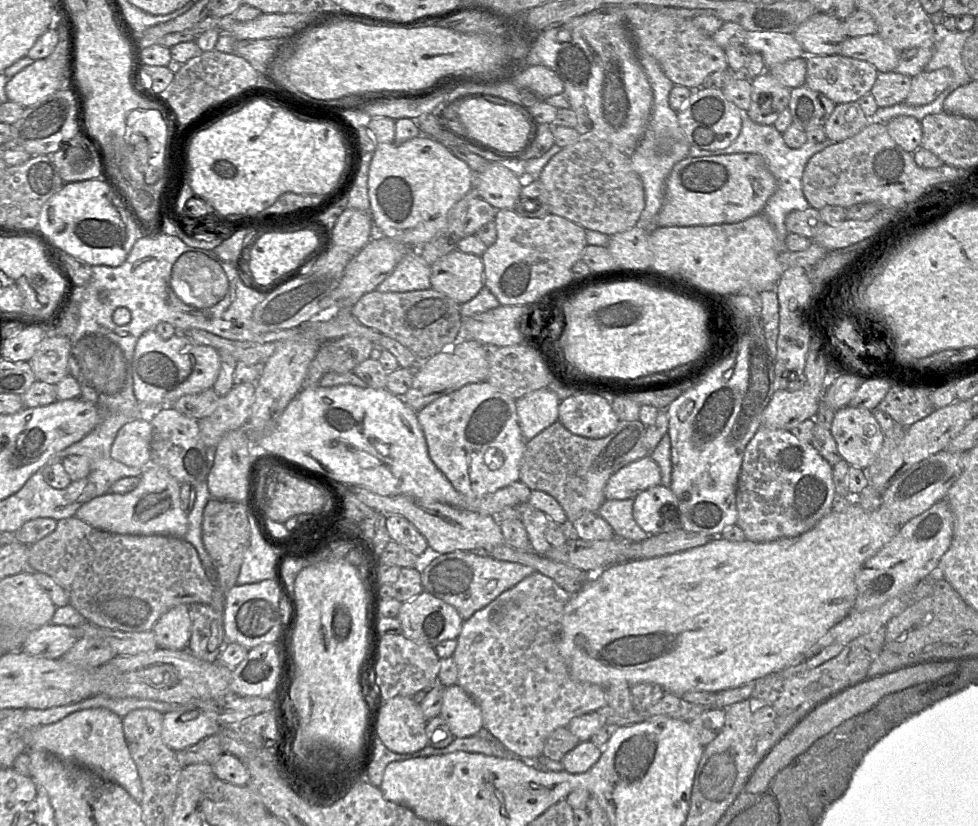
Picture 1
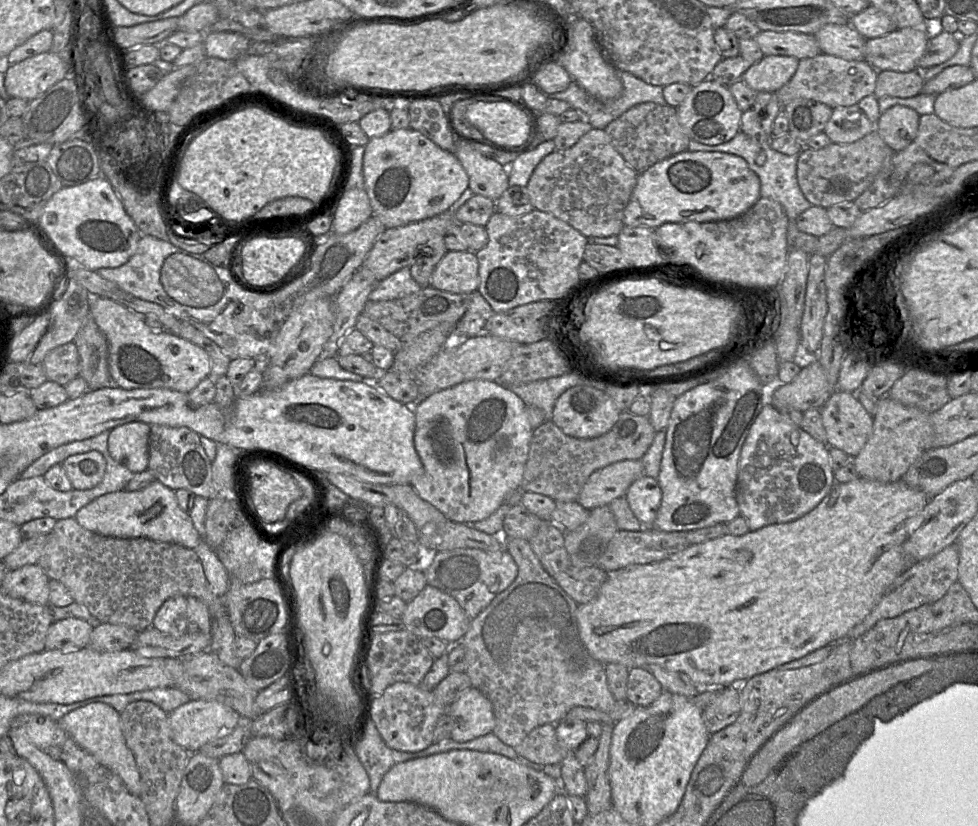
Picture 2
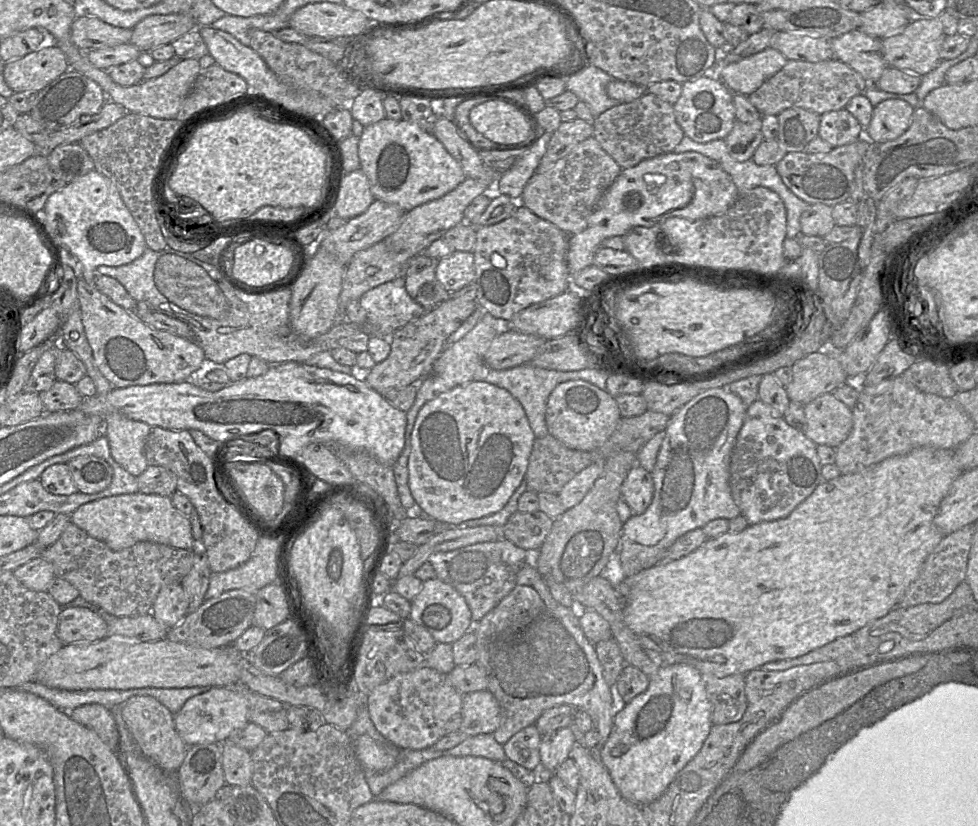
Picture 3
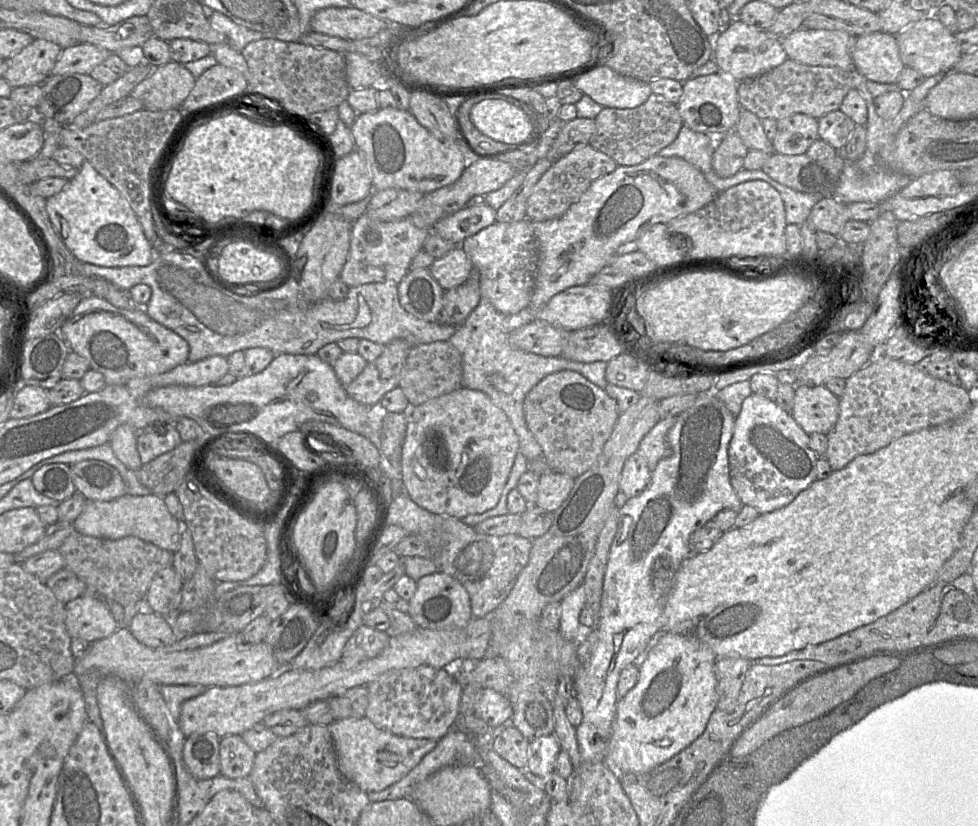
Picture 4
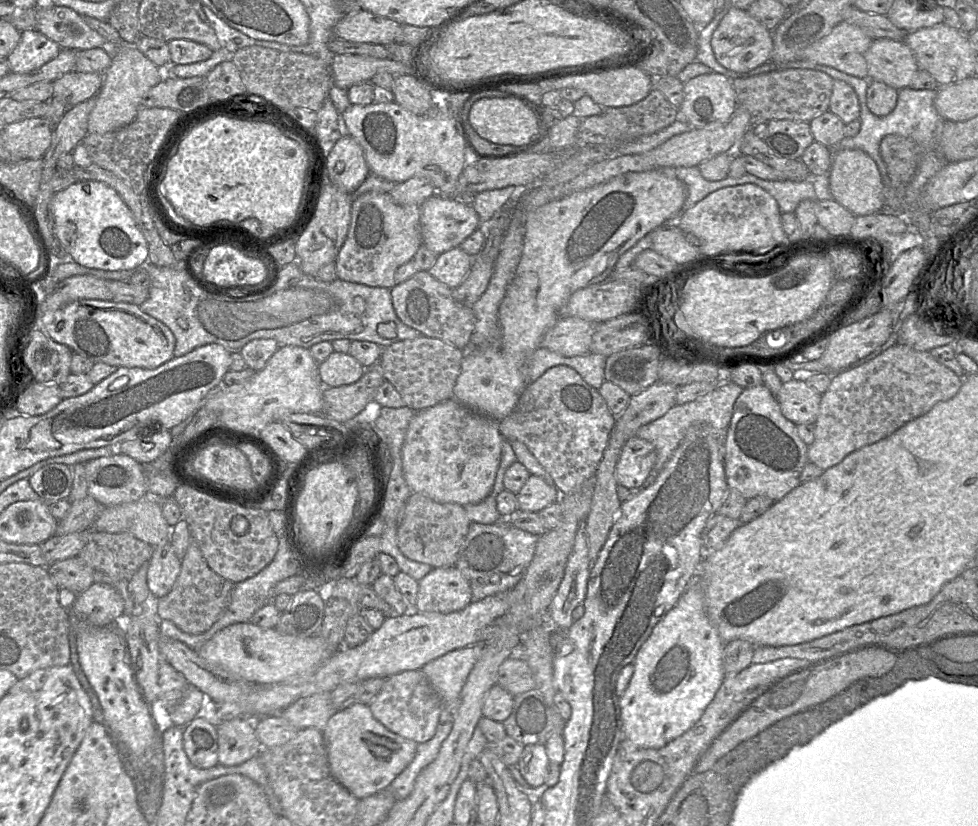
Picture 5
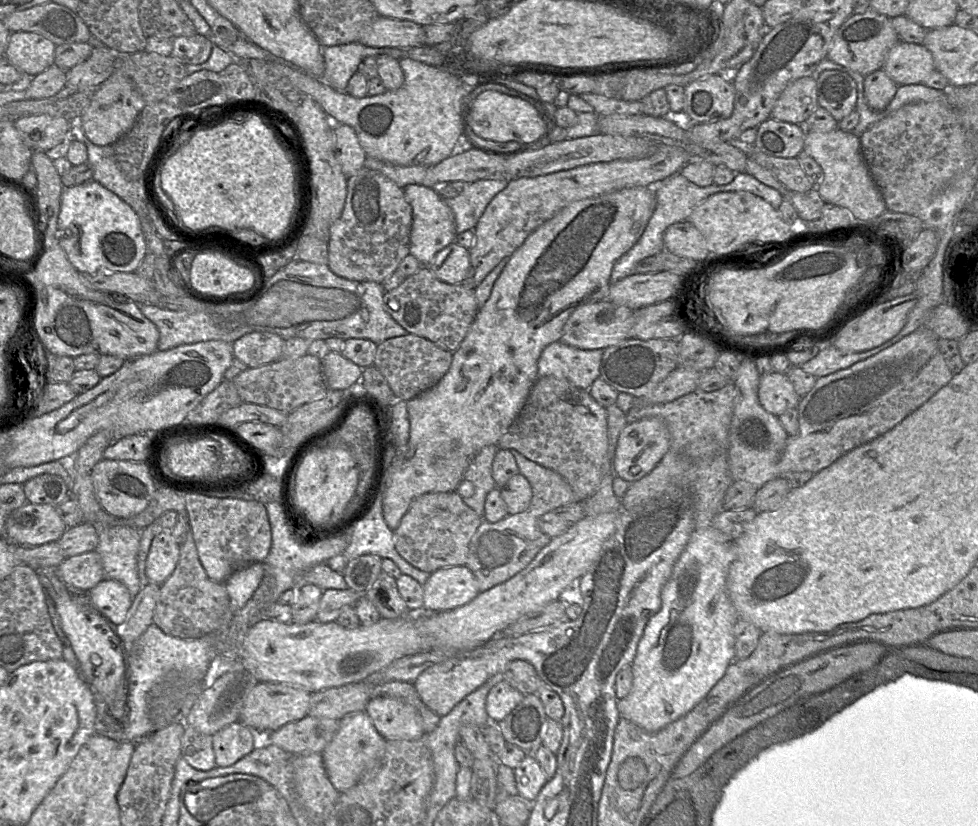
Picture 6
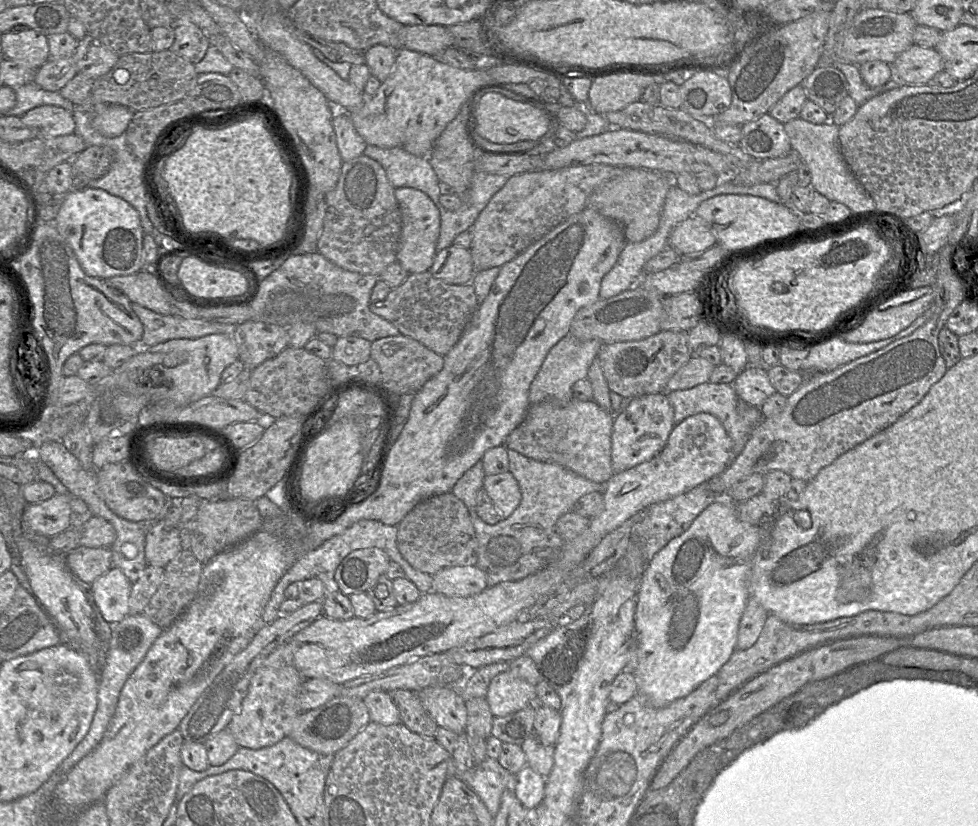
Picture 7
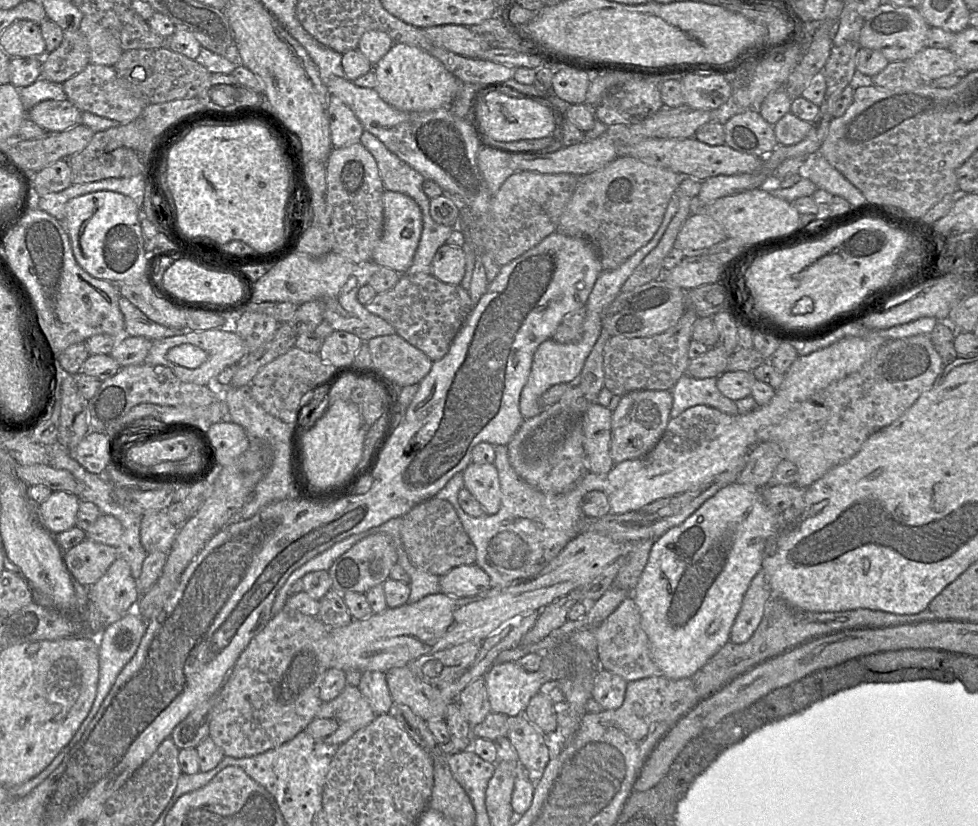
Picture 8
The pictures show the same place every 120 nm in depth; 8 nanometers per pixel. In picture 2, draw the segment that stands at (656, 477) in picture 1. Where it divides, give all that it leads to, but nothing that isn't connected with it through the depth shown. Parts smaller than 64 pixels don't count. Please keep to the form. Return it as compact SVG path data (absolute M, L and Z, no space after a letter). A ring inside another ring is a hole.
M623 460L612 463L590 475L576 502L587 510L608 506L614 499L625 496L629 486L642 475L644 475L644 467L641 460Z

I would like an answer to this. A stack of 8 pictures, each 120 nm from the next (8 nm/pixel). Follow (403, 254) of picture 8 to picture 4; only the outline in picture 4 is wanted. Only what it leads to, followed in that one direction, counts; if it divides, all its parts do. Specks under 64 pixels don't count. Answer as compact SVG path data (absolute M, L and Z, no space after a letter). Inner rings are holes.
M485 202L481 205L464 207L456 213L438 221L432 232L455 245L477 234L482 229L496 222L497 211Z

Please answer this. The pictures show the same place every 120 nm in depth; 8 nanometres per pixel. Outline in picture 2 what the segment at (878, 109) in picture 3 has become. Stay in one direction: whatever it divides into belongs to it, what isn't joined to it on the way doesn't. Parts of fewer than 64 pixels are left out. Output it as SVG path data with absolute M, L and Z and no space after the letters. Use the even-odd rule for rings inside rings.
M894 105L880 115L875 130L893 151L900 151L915 139L919 118L914 109Z

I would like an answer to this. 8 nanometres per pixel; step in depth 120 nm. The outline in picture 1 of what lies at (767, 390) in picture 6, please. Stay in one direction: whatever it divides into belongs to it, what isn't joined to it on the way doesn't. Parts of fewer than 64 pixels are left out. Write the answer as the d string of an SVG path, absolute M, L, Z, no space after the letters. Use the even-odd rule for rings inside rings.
M850 405L836 410L830 432L849 465L866 469L876 459L884 432L871 410Z

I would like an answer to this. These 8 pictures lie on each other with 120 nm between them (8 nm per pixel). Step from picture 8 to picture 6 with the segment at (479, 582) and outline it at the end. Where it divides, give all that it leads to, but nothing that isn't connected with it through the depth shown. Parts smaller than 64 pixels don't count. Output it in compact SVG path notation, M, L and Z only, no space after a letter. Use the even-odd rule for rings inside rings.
M465 565L440 568L423 584L423 608L445 611L465 605L479 595L475 575Z

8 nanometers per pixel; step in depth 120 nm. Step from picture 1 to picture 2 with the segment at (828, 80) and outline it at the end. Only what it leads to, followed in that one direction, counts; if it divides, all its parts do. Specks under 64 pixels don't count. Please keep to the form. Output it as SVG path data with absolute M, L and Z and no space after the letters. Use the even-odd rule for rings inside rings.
M821 53L812 58L800 59L795 74L775 92L775 95L782 106L795 99L813 100L826 104L832 109L852 106L864 97L873 95L877 76L878 71L865 60L845 60Z

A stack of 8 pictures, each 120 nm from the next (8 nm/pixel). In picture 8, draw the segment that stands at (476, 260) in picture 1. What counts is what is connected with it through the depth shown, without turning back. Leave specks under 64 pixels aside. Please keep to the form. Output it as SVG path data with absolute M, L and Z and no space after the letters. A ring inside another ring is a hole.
M442 245L435 253L430 274L450 285L460 285L465 273L465 252L462 247Z

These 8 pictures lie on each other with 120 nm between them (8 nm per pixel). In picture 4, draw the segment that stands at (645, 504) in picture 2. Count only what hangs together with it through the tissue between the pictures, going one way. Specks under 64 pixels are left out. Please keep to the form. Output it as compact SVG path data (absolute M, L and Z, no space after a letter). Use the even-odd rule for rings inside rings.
M637 451L627 458L621 473L619 488L628 499L640 495L649 484L651 471L646 459Z

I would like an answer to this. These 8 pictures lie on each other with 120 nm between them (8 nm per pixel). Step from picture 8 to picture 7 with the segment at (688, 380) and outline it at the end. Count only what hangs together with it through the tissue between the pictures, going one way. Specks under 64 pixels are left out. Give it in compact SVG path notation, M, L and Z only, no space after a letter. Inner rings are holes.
M706 382L690 389L672 391L667 396L674 409L675 425L698 413L712 414L721 422L733 442L733 458L741 453L753 427L740 414L740 399L732 384Z

